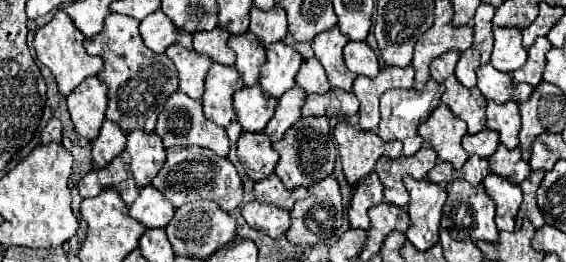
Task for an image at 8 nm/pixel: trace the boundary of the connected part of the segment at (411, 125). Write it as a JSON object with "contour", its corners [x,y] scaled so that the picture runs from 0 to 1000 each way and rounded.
{"contour":[[[758,305],[758,321],[744,351],[737,351],[737,344],[687,344],[687,351],[680,351],[673,366],[673,466],[670,466],[666,511],[680,542],[687,542],[687,534],[712,542],[712,588],[730,595],[747,550],[747,527],[737,511],[737,481],[758,450],[765,412],[776,405],[779,359],[783,359],[783,344],[769,305]]]}

